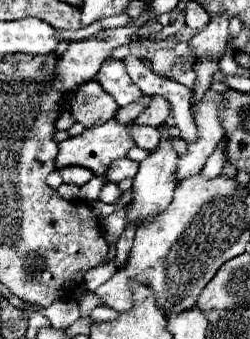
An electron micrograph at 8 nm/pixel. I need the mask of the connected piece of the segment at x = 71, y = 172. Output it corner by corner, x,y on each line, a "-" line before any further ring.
68,167
68,169
60,169
60,175
64,179
64,183
72,183
72,185
84,185
88,183
88,179
94,175
90,169
76,169
76,167

